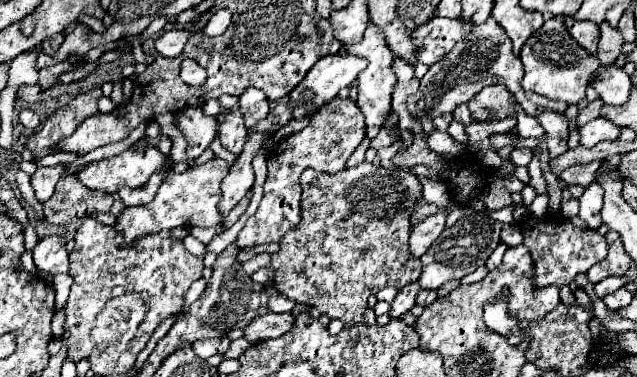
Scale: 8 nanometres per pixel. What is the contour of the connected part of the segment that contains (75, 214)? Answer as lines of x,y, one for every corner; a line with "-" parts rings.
65,176
57,182
53,198
43,206
49,224
71,224
95,212
109,212
113,196
85,188
77,176

